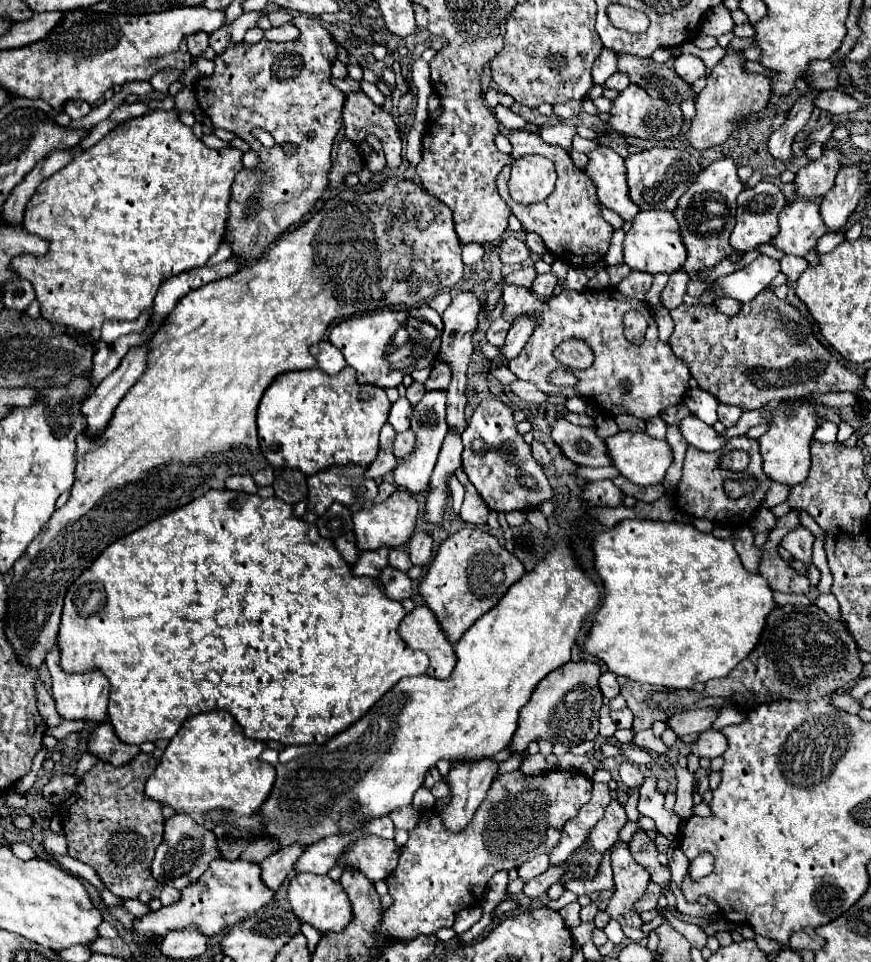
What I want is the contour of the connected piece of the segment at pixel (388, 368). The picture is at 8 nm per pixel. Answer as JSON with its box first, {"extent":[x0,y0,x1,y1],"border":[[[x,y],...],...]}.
{"extent":[329,310,439,388],"border":[[[381,310],[381,312],[370,312],[361,315],[349,316],[341,320],[329,334],[329,340],[343,352],[347,364],[357,370],[359,382],[375,384],[381,388],[399,386],[403,382],[405,374],[411,374],[415,368],[431,368],[433,362],[439,356],[439,336],[431,342],[425,342],[423,348],[419,348],[417,354],[411,354],[399,364],[389,362],[389,348],[393,344],[395,332],[405,326],[411,312],[395,312],[395,310]]]}

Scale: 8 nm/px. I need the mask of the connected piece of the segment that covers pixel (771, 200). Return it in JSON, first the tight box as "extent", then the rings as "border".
{"extent":[731,182,787,252],"border":[[[759,182],[753,188],[745,188],[737,196],[737,224],[731,234],[731,246],[739,252],[747,252],[759,244],[771,242],[779,234],[779,212],[787,206],[783,192],[771,182]]]}

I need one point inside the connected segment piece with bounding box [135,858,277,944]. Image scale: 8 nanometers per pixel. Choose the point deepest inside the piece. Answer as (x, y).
(228, 892)

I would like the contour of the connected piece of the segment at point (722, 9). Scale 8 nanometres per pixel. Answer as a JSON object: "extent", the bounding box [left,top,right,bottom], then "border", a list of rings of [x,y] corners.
{"extent":[701,4,735,37],"border":[[[719,4],[705,14],[705,18],[701,22],[701,32],[707,36],[719,37],[725,32],[731,32],[733,26],[735,26],[735,22],[731,18],[731,10],[727,6]]]}

